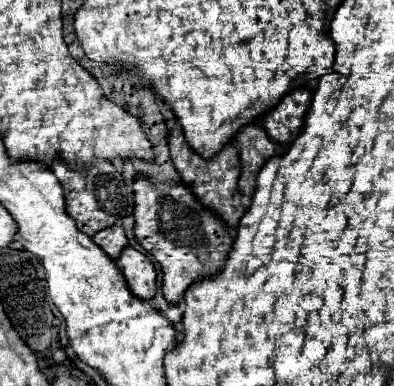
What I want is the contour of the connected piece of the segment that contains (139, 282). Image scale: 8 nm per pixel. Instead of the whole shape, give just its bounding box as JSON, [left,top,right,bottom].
[115,246,157,300]

